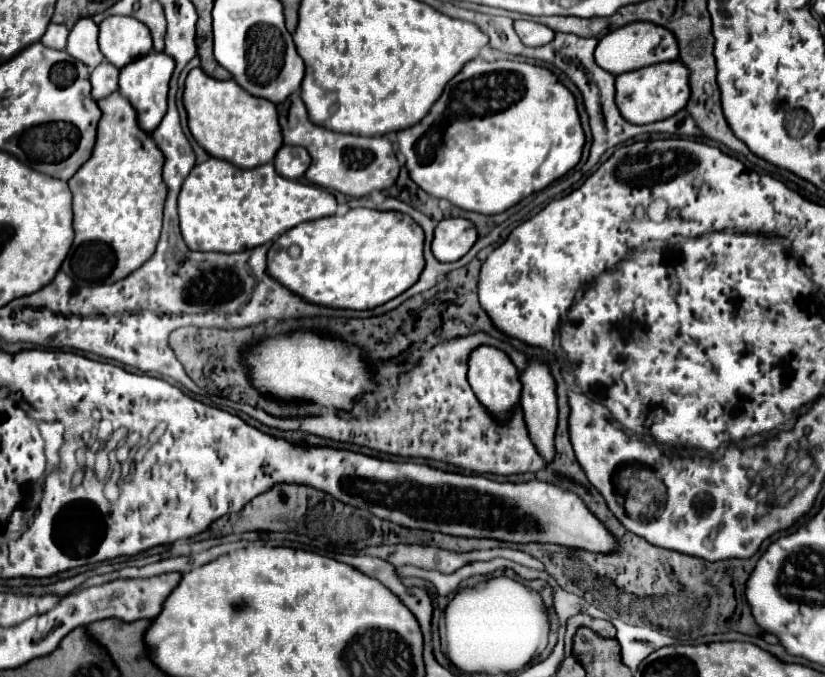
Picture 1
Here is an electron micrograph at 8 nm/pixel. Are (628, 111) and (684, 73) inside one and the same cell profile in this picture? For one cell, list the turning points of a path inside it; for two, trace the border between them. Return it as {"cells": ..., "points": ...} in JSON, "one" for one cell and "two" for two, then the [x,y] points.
{"cells":"one","points":[[641,95],[661,67]]}

